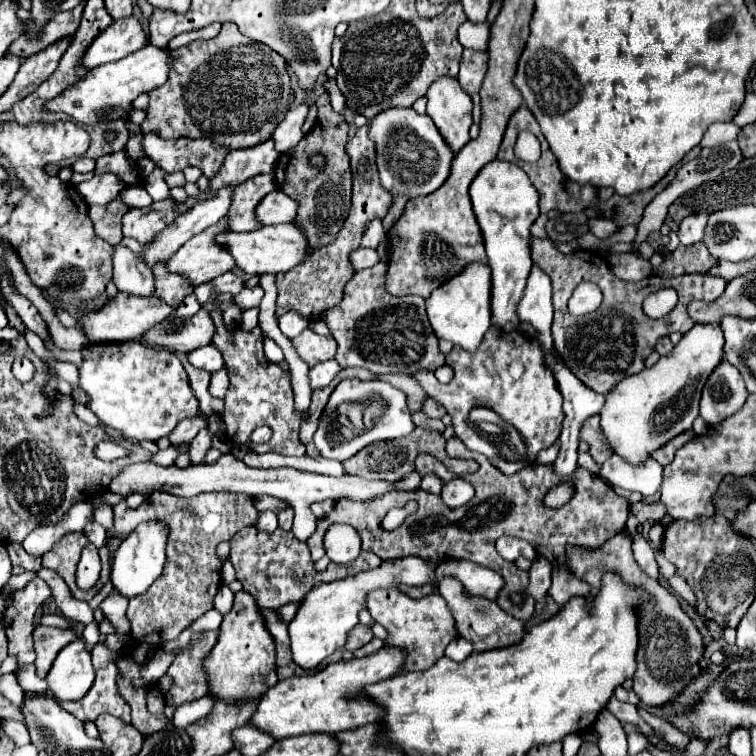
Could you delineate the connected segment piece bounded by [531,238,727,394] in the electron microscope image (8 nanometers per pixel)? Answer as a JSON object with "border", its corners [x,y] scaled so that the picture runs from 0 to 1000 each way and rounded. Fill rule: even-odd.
{"border":[[[705,315],[702,317],[702,341],[729,368],[731,407],[734,407],[731,431],[729,431],[729,442],[734,450],[731,458],[739,463],[739,471],[745,474],[745,479],[753,479],[750,481],[753,489],[758,489],[758,495],[774,511],[779,511],[795,521],[806,521],[806,516],[811,516],[811,511],[816,505],[821,505],[827,497],[848,492],[853,484],[851,481],[853,474],[866,463],[866,455],[872,447],[885,444],[888,439],[903,439],[906,442],[911,434],[917,434],[917,423],[909,418],[909,402],[917,394],[940,399],[962,378],[959,370],[943,368],[938,362],[906,362],[906,365],[882,368],[882,370],[869,368],[869,365],[858,365],[851,373],[851,378],[840,384],[840,373],[819,370],[806,357],[806,349],[800,347],[800,341],[795,341],[792,336],[779,333],[779,331],[763,331],[755,336],[745,336],[724,315]],[[774,370],[787,373],[795,381],[798,402],[792,405],[790,413],[776,415],[771,421],[761,421],[750,413],[750,397],[753,397],[755,386]],[[872,381],[893,381],[898,389],[898,399],[874,423],[861,423],[851,415],[848,402],[856,394],[856,389],[872,384]],[[798,452],[806,455],[800,466],[795,466],[795,458],[800,460]]]}

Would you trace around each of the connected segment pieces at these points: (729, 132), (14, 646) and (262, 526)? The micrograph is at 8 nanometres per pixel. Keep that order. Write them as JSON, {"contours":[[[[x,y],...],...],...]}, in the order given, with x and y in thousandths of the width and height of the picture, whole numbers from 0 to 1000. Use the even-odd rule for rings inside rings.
{"contours":[[[[959,161],[959,164],[940,164],[935,177],[927,185],[927,193],[948,193],[956,188],[964,188],[970,183],[975,183],[975,175],[980,169],[972,167],[970,161]]],[[[46,765],[33,778],[17,783],[17,796],[7,810],[7,831],[12,844],[12,868],[22,870],[22,884],[17,889],[20,894],[30,881],[46,876],[44,844],[41,844],[41,836],[46,831],[44,817],[49,804],[65,788],[67,780],[54,765]]],[[[356,675],[343,677],[337,696],[340,696],[340,701],[351,701],[351,704],[361,704],[361,701],[366,701],[366,680]]]]}

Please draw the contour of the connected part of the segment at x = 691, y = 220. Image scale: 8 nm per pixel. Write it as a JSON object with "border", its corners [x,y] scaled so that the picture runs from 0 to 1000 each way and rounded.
{"border":[[[927,280],[927,283],[914,283],[911,288],[901,291],[898,296],[898,317],[903,325],[914,325],[914,323],[922,323],[930,317],[933,312],[933,294],[935,294],[935,286]]]}

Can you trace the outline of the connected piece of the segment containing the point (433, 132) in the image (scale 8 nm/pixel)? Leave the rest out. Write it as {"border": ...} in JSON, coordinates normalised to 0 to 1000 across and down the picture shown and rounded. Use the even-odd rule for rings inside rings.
{"border":[[[515,143],[515,146],[507,146],[504,151],[499,151],[496,156],[491,156],[488,159],[488,183],[493,183],[493,190],[499,193],[499,225],[501,225],[504,246],[520,259],[520,270],[517,270],[512,286],[507,288],[509,307],[515,307],[520,302],[520,294],[525,294],[530,288],[541,265],[546,265],[549,259],[565,259],[565,257],[575,254],[591,238],[594,220],[597,220],[597,212],[602,204],[594,198],[594,193],[589,190],[589,185],[573,167],[573,159],[567,153],[554,153],[546,143]]]}

